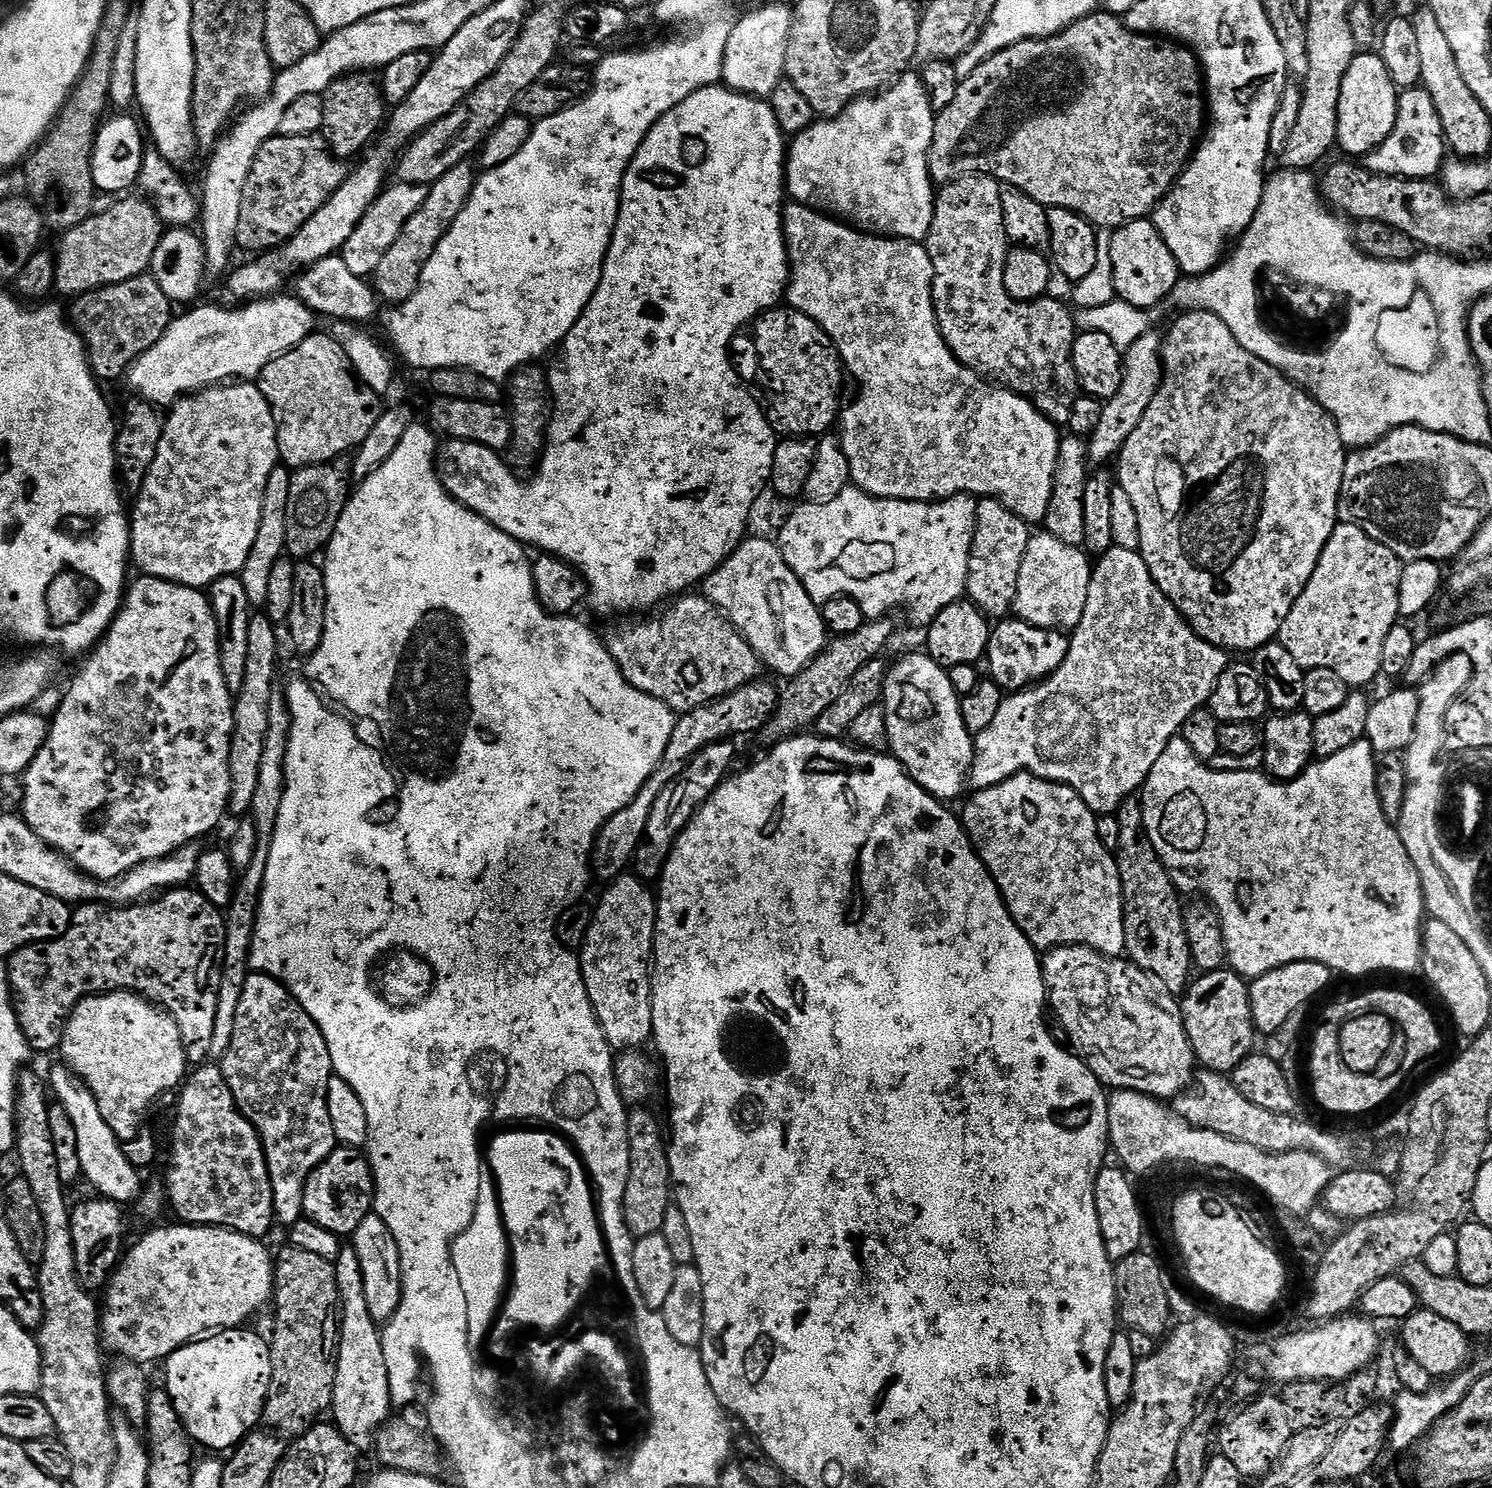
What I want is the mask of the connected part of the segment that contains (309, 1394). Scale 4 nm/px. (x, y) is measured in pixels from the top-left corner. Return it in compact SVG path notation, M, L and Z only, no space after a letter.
M291 1246L285 1247L286 1250L281 1256L277 1255L274 1260L276 1270L276 1287L274 1289L274 1308L276 1304L276 1325L272 1328L270 1335L270 1347L272 1350L272 1377L268 1387L268 1397L264 1403L263 1423L267 1425L273 1433L279 1434L284 1438L295 1438L303 1436L313 1424L321 1419L323 1412L327 1413L332 1406L332 1395L334 1394L334 1378L336 1377L336 1349L340 1342L340 1321L338 1313L340 1310L340 1295L338 1294L338 1278L336 1277L335 1263L319 1254L310 1254L310 1250L298 1250Z

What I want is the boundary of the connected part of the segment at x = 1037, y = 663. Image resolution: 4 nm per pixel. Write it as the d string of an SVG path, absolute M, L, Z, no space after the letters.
M1005 618L992 628L986 653L987 675L1005 693L1022 692L1048 679L1066 662L1070 640L1063 631L1030 626L1024 620Z

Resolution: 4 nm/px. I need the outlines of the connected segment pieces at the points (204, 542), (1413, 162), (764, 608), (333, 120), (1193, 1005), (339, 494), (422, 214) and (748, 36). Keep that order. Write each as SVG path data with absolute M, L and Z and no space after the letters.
M225 382L215 388L205 388L202 392L185 395L176 401L167 413L162 430L162 442L158 442L158 454L154 454L154 463L146 474L146 482L135 497L136 509L130 512L132 530L132 546L130 560L140 567L139 571L146 576L162 578L175 584L185 584L191 588L207 589L215 580L223 576L239 574L246 566L246 558L250 558L250 549L254 547L254 538L258 538L258 522L262 522L262 498L266 490L266 482L270 482L270 474L278 467L280 451L276 437L276 423L272 407L266 402L262 390L252 382Z
M1423 86L1401 91L1399 98L1394 130L1388 135L1386 142L1382 142L1382 146L1378 146L1373 152L1363 157L1363 167L1377 176L1400 176L1404 180L1431 180L1443 169L1446 163L1446 155L1444 156L1446 141L1442 122L1438 118L1438 110L1434 110L1434 102Z
M745 539L703 581L702 592L744 635L746 642L759 656L761 665L765 669L773 668L783 678L797 676L814 657L824 651L830 639L830 633L824 627L821 605L815 604L810 594L806 594L802 582L798 582L794 570L786 566L786 558L773 541L771 544L768 540Z
M368 74L346 75L335 80L322 94L322 135L328 143L328 151L333 152L338 160L348 162L351 156L359 157L377 139L386 123L384 93L381 85L377 81L375 84L370 77Z
M1223 967L1217 972L1197 975L1182 997L1180 1013L1184 1029L1199 1067L1209 1072L1231 1074L1250 1055L1252 1043L1258 1039L1256 1023L1252 1020L1249 981L1237 972Z
M344 458L292 472L290 503L286 506L286 552L289 557L297 561L306 560L315 557L315 552L320 554L327 549L328 539L334 534L334 526L338 526L338 518L348 505L353 484L352 469Z
M468 160L459 163L428 188L426 202L422 204L422 208L406 222L397 241L378 262L378 268L372 275L372 285L381 301L386 300L390 302L389 305L399 306L413 296L414 290L420 285L422 270L425 269L430 255L437 248L438 242L449 232L450 226L465 208L475 188L478 176L477 173L474 174L475 165L471 164L473 163Z
M768 4L765 8L758 8L748 12L744 17L737 19L730 30L730 38L726 42L726 54L722 58L722 84L743 96L757 98L771 98L774 90L785 79L784 67L786 66L786 46L790 38L792 25L792 8L784 4Z

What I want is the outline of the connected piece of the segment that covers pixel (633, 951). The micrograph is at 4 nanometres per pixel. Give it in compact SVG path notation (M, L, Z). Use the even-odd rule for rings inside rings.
M635 874L622 875L617 878L617 880L611 881L611 883L609 883L605 888L608 889L605 890L604 897L600 900L600 905L595 905L592 913L590 934L586 934L586 942L578 950L578 955L580 957L580 969L584 975L588 997L594 1006L598 1022L606 1034L608 1045L613 1050L640 1050L645 1047L643 1045L644 1043L649 1043L649 1041L652 1040L652 966L654 963L654 945L656 943L656 906L658 900L654 895L653 889L651 892L651 890L648 889L651 887L649 887L645 881L641 880L640 877Z

